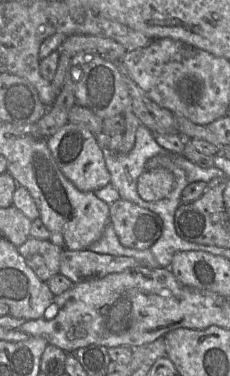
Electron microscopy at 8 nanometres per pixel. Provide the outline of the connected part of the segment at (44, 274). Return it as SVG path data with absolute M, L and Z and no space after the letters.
M28 238L18 248L27 266L43 282L59 274L62 249L50 240Z

